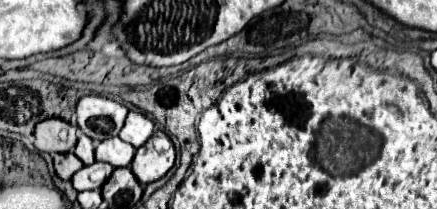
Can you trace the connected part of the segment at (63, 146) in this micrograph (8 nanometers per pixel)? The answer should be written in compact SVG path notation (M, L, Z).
M60 118L42 120L34 128L34 136L36 136L34 146L40 152L48 152L48 154L70 152L76 144L76 128Z

